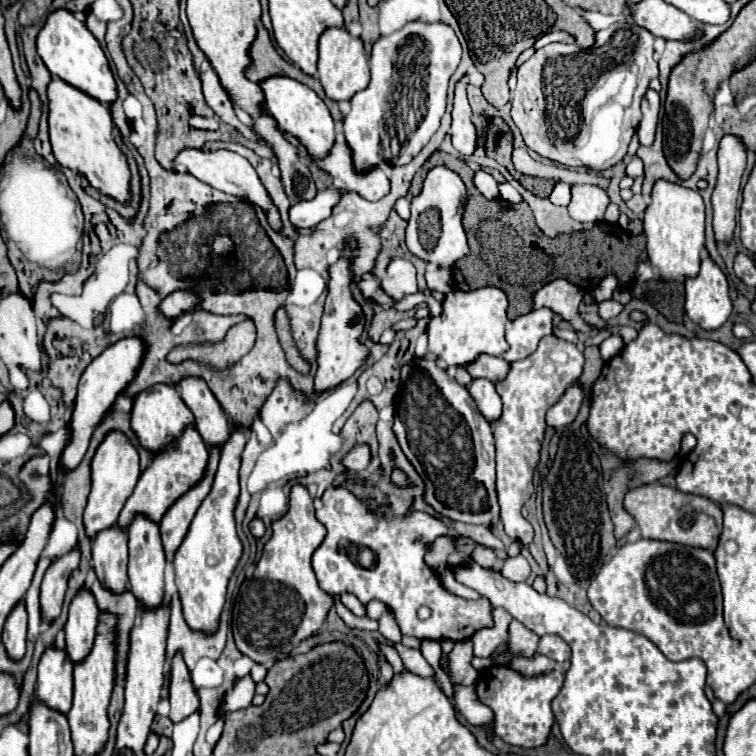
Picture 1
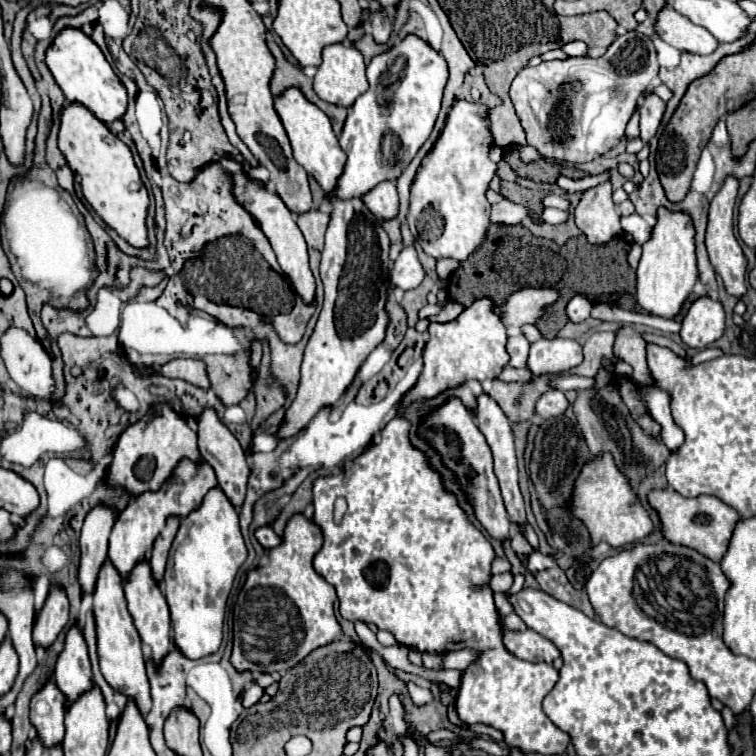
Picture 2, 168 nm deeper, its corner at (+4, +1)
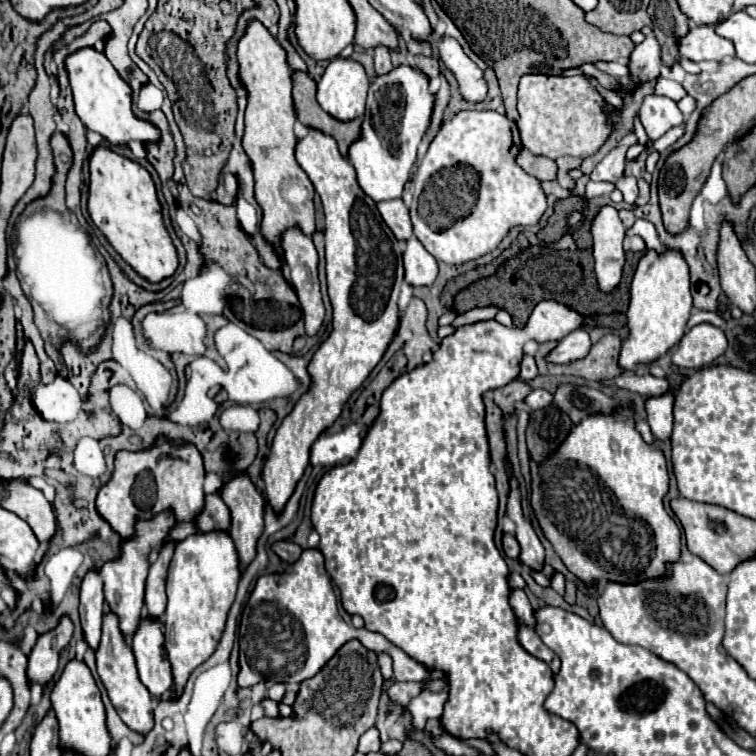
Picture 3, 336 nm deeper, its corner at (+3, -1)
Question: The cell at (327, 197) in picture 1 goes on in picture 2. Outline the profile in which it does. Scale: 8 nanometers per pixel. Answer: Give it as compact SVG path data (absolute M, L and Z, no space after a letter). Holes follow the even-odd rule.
M409 35L367 65L369 89L349 109L341 133L347 165L333 195L339 199L363 197L377 183L393 181L403 173L433 131L447 75L445 59L415 35Z

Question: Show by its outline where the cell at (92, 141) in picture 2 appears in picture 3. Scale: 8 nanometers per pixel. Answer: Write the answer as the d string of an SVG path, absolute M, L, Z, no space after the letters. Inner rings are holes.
M96 147L90 153L88 169L88 213L94 225L136 273L154 283L170 277L178 267L178 257L162 223L162 207L150 173L136 161L126 159L108 147Z

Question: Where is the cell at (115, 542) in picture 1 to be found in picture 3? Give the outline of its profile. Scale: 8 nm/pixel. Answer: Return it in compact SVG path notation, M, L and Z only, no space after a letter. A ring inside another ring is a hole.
M106 611L102 617L102 639L96 649L96 665L98 665L98 675L108 691L108 697L110 697L114 709L118 711L118 715L122 717L122 721L138 733L150 731L150 725L154 725L152 695L138 677L138 669L134 665L134 653L126 641L126 635L120 631L118 615L112 611Z

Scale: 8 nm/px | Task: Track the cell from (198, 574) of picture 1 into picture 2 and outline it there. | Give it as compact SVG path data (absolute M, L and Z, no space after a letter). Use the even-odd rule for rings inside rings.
M215 487L201 507L181 519L177 537L171 545L165 571L165 599L171 609L173 645L187 659L201 659L215 653L223 641L225 603L235 575L247 559L247 547L239 531L239 517L225 493Z

